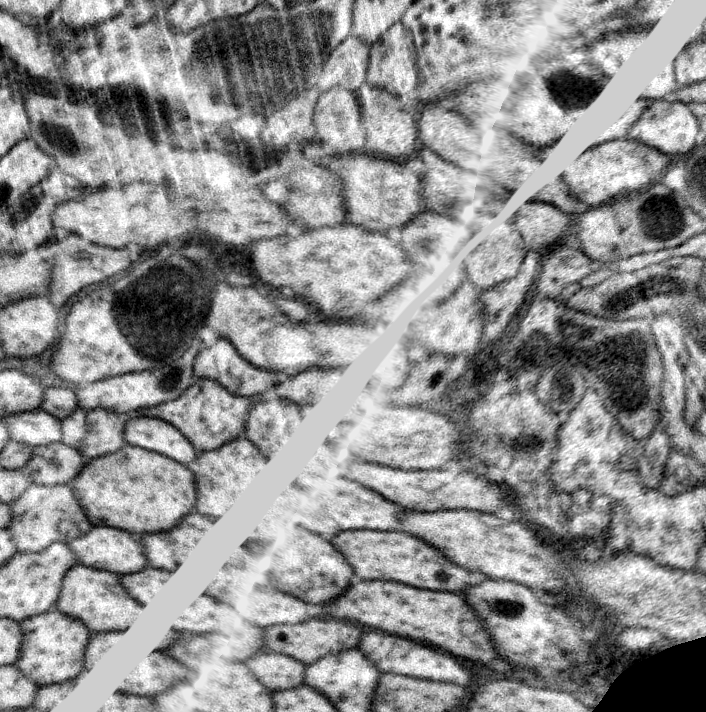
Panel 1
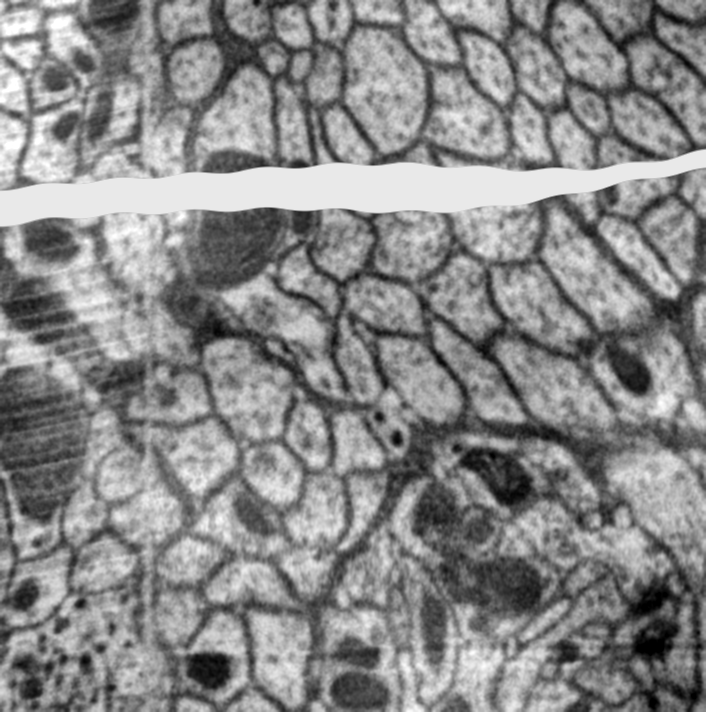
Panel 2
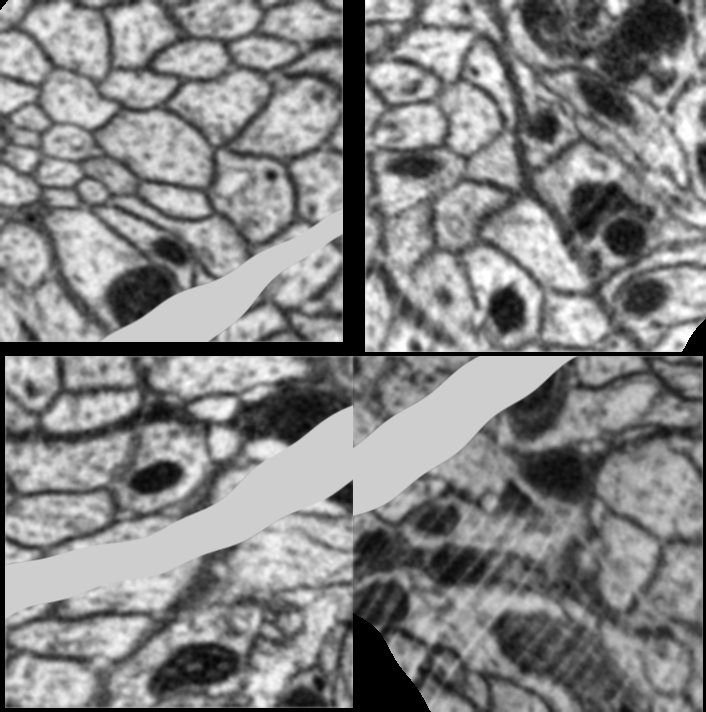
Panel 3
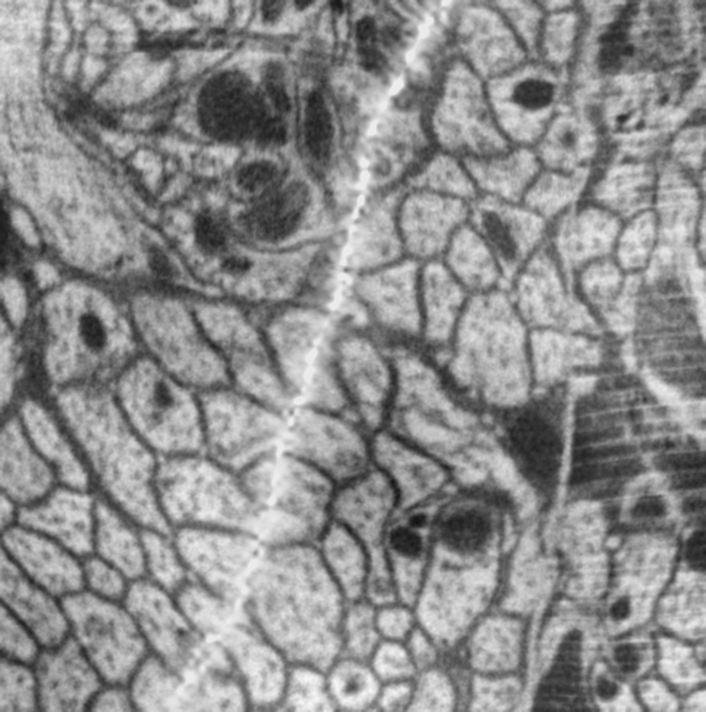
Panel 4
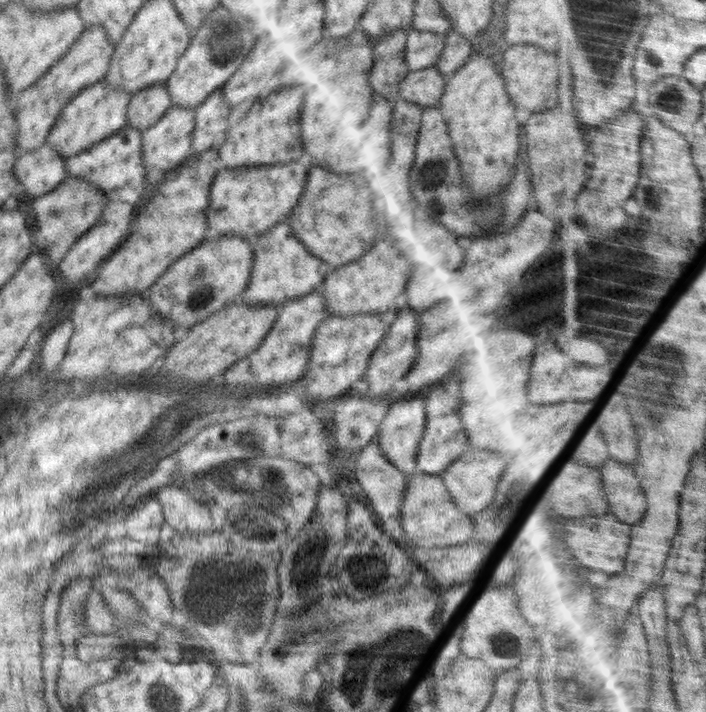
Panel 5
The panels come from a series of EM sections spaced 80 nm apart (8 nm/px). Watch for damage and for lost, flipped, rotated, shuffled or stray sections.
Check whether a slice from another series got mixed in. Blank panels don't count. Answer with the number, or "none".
none

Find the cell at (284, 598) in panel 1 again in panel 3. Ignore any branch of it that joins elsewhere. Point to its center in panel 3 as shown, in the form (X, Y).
(263, 55)

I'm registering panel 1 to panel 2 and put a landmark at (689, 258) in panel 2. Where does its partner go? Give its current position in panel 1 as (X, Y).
(425, 700)

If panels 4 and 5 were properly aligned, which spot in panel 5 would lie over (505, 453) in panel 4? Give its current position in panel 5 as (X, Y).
(507, 287)

